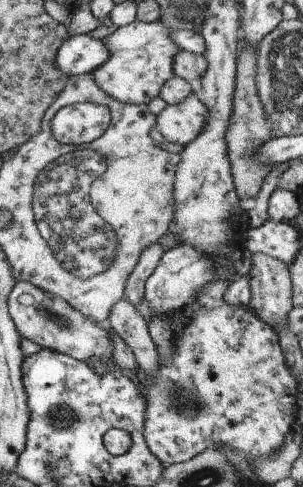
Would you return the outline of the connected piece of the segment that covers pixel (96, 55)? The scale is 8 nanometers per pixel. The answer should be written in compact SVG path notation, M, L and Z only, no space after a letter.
M86 34L68 37L59 46L53 65L65 77L91 73L108 58L102 40L89 38Z

